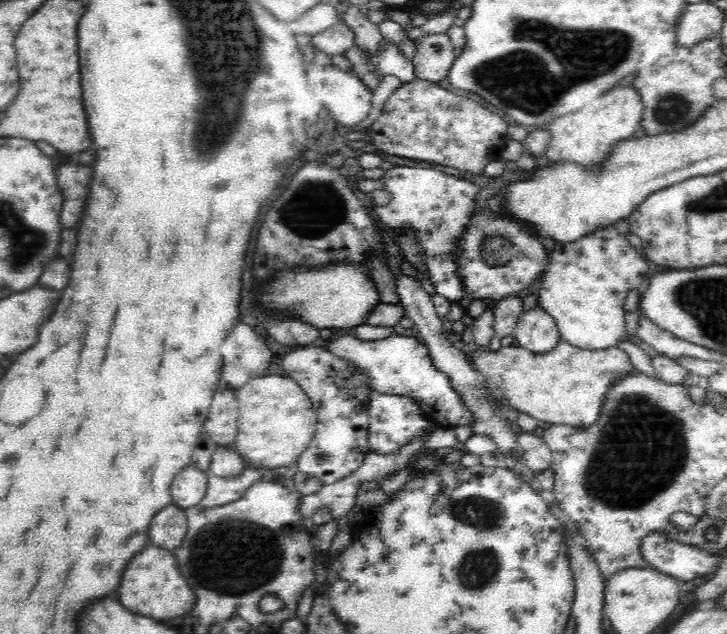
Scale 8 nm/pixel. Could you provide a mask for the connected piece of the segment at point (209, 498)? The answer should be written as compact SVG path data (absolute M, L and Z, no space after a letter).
M246 466L240 475L234 477L219 477L209 475L208 486L204 498L197 504L201 508L220 506L238 500L245 490L261 480L260 470Z

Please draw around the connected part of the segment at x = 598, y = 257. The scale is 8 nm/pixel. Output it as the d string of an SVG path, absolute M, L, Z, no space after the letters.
M612 225L594 230L592 234L586 234L576 242L551 244L550 256L551 260L541 278L537 304L554 317L561 339L583 349L617 347L620 342L628 340L624 322L624 301L632 288L642 289L651 275L648 274L648 262L644 260L641 252Z

